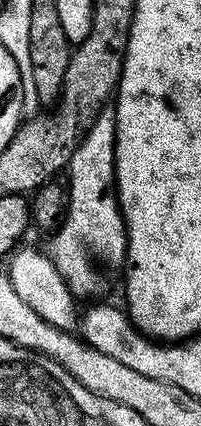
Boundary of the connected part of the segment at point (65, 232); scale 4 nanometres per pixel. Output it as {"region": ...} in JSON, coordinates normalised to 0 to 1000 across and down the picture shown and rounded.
{"region":[[[507,261],[498,275],[468,282],[458,296],[438,300],[418,319],[403,324],[398,343],[373,352],[373,362],[343,376],[343,392],[333,397],[333,415],[343,413],[343,432],[333,430],[333,448],[343,453],[343,493],[323,502],[318,516],[303,521],[303,533],[279,545],[259,547],[264,563],[234,580],[234,599],[279,629],[303,636],[303,648],[343,664],[348,676],[388,697],[463,695],[502,676],[502,648],[483,641],[483,629],[463,622],[463,610],[507,610],[522,620],[582,620],[582,624],[617,622],[622,594],[632,592],[632,559],[622,556],[622,514],[602,507],[602,486],[582,472],[582,420],[572,418],[572,296],[582,293],[577,270],[557,261]]]}

